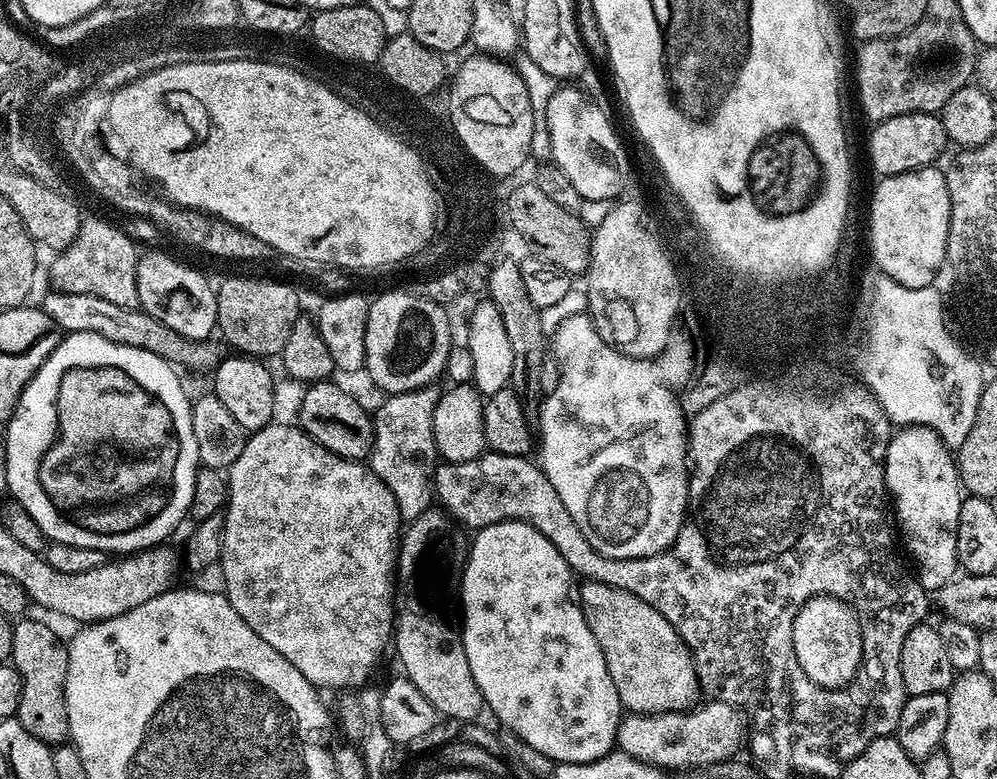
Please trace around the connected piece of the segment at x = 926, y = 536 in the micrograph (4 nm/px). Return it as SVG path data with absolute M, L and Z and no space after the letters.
M916 425L905 427L900 431L897 431L889 443L892 447L892 452L890 452L890 484L898 496L898 504L900 504L900 512L902 512L902 518L906 520L906 532L908 532L908 538L910 538L910 546L912 550L918 554L918 558L926 564L920 564L920 576L921 584L925 591L935 592L940 589L941 586L945 585L946 582L952 580L955 575L957 575L959 564L957 562L957 528L958 528L958 514L961 513L961 502L962 497L962 486L959 482L959 467L953 453L946 448L945 444L941 441L941 438L935 431L931 428L918 427Z

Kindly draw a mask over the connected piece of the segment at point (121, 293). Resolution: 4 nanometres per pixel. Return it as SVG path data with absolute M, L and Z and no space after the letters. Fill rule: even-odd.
M81 219L79 234L52 264L52 280L57 289L70 294L90 294L114 302L114 306L135 309L138 298L137 245L123 227L104 220Z

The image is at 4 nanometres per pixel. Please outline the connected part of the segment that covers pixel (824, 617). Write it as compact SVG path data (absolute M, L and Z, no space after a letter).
M815 596L799 610L792 626L793 649L807 677L823 688L847 687L860 667L864 652L860 620L847 601L833 596Z

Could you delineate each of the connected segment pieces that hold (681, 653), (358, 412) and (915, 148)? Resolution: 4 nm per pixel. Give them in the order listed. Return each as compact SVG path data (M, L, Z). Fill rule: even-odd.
M584 580L581 585L578 588L580 609L586 618L586 626L590 626L590 634L594 634L594 642L598 642L602 650L602 658L606 658L606 670L610 670L610 682L614 682L614 690L618 690L621 705L629 713L646 716L687 709L695 701L692 699L698 696L696 671L692 666L692 653L674 626L670 626L670 622L666 622L650 602L642 602L642 598L634 594L593 580Z
M332 380L311 383L300 404L299 427L331 453L346 460L365 461L373 446L373 417L361 404Z
M930 112L886 118L873 128L876 129L868 136L868 160L880 178L935 165L936 159L944 152L944 144L949 143L948 135L944 133L944 123L939 115Z

